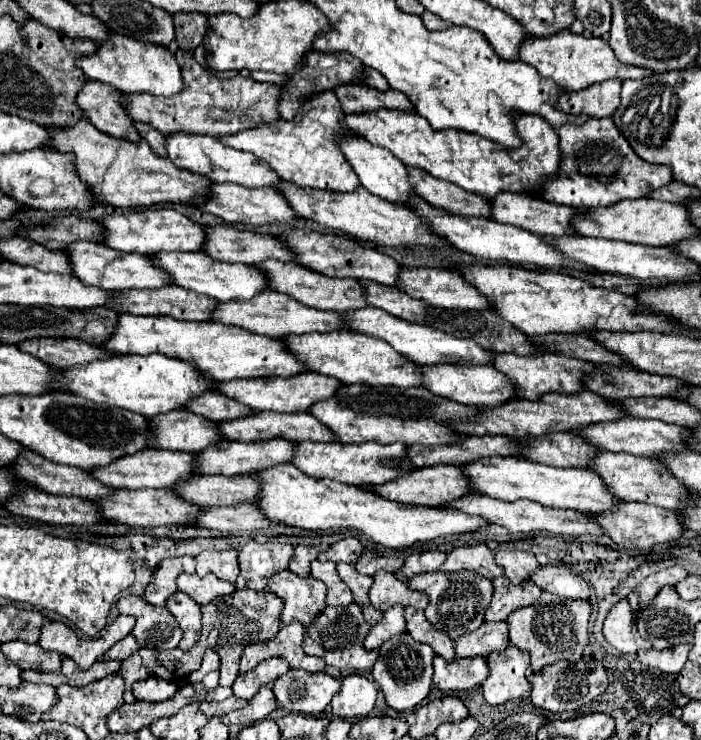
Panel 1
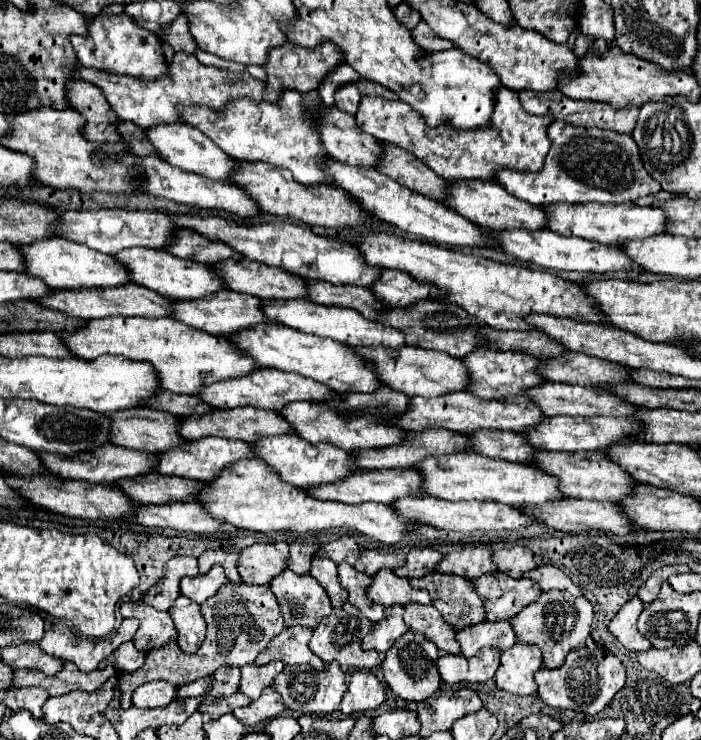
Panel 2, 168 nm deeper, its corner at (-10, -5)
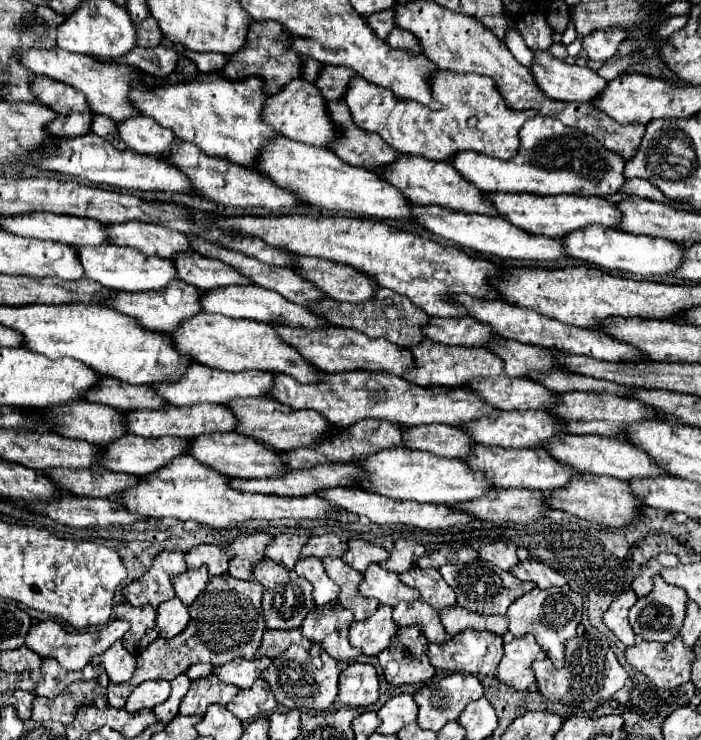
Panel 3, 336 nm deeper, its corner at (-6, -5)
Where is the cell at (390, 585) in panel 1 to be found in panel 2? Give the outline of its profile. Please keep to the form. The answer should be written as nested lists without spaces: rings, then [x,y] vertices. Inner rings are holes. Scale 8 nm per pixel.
[[[380,569],[374,575],[374,583],[368,589],[368,597],[384,607],[392,605],[408,605],[414,601],[414,589],[410,587],[408,579],[396,577],[390,569]]]

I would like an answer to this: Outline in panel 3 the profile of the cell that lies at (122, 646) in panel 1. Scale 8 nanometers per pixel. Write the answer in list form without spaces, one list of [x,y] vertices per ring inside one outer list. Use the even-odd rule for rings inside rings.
[[[116,641],[104,655],[100,655],[100,661],[106,667],[106,673],[112,683],[128,681],[136,669],[136,659],[124,649],[122,641]]]

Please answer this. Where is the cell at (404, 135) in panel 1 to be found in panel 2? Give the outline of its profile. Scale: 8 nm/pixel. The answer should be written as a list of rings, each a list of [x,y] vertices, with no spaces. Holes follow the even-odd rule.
[[[502,87],[496,93],[496,109],[492,113],[490,129],[454,131],[448,129],[448,125],[428,127],[424,117],[404,101],[384,101],[380,97],[364,97],[356,113],[360,129],[374,135],[378,141],[410,151],[446,181],[492,181],[500,169],[538,173],[544,167],[548,149],[552,147],[548,137],[548,125],[552,121],[552,117],[526,113],[520,105],[518,93],[508,87]]]

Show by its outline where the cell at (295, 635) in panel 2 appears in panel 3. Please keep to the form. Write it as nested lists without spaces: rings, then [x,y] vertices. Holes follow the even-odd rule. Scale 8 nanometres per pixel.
[[[292,629],[292,631],[266,631],[264,637],[262,637],[262,643],[260,643],[258,651],[256,651],[256,657],[270,657],[270,659],[278,657],[292,643],[290,635],[300,635],[300,629]]]

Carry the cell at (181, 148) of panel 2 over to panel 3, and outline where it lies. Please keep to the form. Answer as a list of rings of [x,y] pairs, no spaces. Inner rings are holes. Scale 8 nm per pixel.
[[[140,115],[132,117],[132,121],[118,121],[118,135],[126,143],[128,149],[134,149],[144,155],[152,157],[166,157],[170,151],[172,141],[176,139],[174,133],[162,125],[158,125],[152,117]]]

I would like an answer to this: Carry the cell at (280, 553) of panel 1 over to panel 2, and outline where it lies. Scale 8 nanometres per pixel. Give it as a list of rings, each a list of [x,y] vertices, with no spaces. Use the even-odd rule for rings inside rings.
[[[288,543],[252,545],[240,553],[238,571],[248,585],[270,585],[288,567]]]

